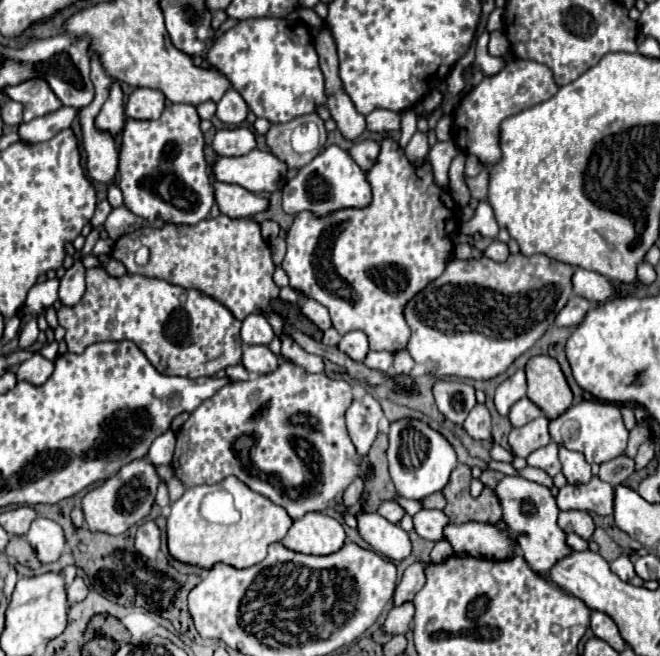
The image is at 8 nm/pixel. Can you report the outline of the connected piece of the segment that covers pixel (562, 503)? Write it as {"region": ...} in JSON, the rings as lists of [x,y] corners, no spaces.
{"region":[[[598,477],[580,485],[564,485],[556,497],[561,511],[594,511],[600,517],[614,511],[614,487]]]}

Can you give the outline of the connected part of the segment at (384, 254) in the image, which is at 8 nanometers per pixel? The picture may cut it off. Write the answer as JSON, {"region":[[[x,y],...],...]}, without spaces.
{"region":[[[384,139],[380,143],[382,151],[380,151],[380,157],[378,161],[374,163],[374,167],[370,171],[366,171],[366,177],[372,185],[372,205],[364,207],[364,209],[340,209],[328,217],[314,217],[312,213],[308,211],[302,211],[296,215],[294,219],[294,225],[290,227],[288,235],[286,235],[286,243],[288,243],[288,253],[286,253],[286,265],[282,263],[282,269],[286,271],[288,279],[290,279],[290,287],[296,289],[300,295],[304,297],[312,297],[314,301],[318,301],[320,305],[324,305],[328,311],[330,311],[330,317],[332,317],[332,323],[334,323],[334,329],[344,335],[348,331],[354,331],[354,329],[360,329],[366,333],[368,341],[370,341],[370,349],[372,351],[390,351],[390,353],[396,353],[396,351],[402,351],[410,339],[410,329],[404,321],[404,305],[418,293],[422,291],[430,281],[434,281],[436,277],[442,275],[442,271],[446,269],[448,265],[448,257],[452,257],[454,253],[454,247],[452,243],[446,239],[450,233],[454,233],[458,227],[460,227],[460,217],[458,217],[458,205],[452,201],[450,193],[440,189],[436,183],[434,183],[434,177],[432,177],[432,167],[428,163],[410,163],[404,155],[404,151],[398,147],[396,141],[392,139]]]}

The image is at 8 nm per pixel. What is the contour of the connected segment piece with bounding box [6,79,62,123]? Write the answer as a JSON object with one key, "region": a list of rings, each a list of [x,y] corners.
{"region":[[[30,79],[16,87],[6,87],[6,95],[24,105],[24,123],[32,121],[34,117],[42,117],[62,107],[60,99],[42,79]]]}

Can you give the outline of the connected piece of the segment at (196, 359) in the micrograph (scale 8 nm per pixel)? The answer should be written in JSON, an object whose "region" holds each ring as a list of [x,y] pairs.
{"region":[[[86,269],[86,293],[74,307],[60,307],[58,323],[66,329],[66,343],[70,353],[82,353],[88,345],[100,341],[132,341],[140,347],[146,359],[162,375],[180,375],[188,379],[214,377],[218,371],[238,365],[242,359],[240,321],[216,299],[202,295],[196,289],[182,289],[178,285],[150,279],[144,275],[110,277],[104,269]]]}

